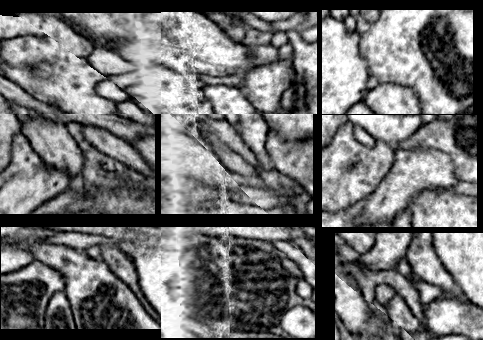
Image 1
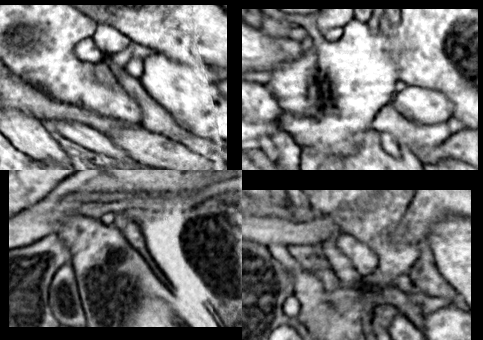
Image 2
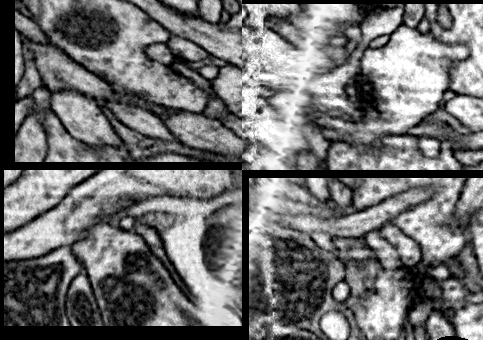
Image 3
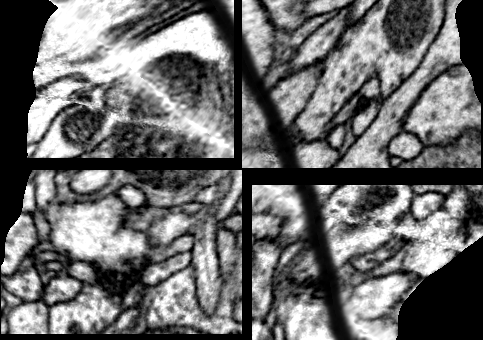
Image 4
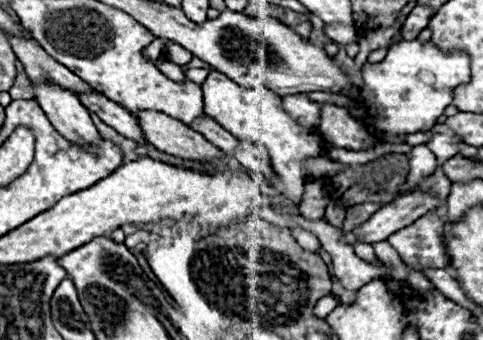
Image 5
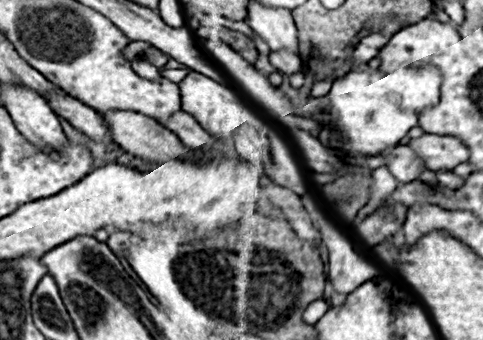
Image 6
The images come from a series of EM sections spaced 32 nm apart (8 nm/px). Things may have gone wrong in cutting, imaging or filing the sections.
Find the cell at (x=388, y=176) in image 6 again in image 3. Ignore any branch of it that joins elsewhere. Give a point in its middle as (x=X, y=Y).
(x=430, y=147)

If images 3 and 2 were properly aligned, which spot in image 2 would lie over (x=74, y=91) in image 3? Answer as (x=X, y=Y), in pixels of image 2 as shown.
(x=13, y=106)

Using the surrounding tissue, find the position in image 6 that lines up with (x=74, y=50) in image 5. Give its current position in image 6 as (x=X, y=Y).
(x=49, y=53)

